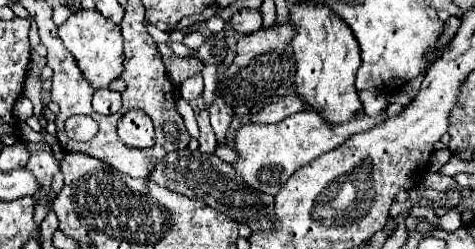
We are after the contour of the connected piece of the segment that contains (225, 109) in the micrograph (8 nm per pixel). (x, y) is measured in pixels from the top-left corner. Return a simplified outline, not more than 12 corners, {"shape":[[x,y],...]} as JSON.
{"shape":[[218,95],[210,121],[218,145],[226,145],[232,109]]}

